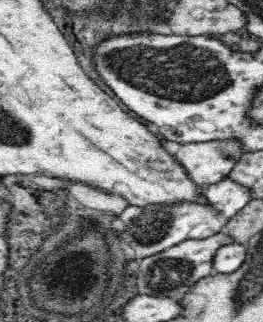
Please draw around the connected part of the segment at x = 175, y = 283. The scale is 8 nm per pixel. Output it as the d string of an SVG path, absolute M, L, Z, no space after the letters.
M218 232L204 240L184 240L165 252L140 259L137 264L138 272L131 274L136 282L136 294L164 296L164 298L174 298L174 300L182 298L198 279L203 279L213 273L212 259L214 259L216 250L230 242L229 236Z

